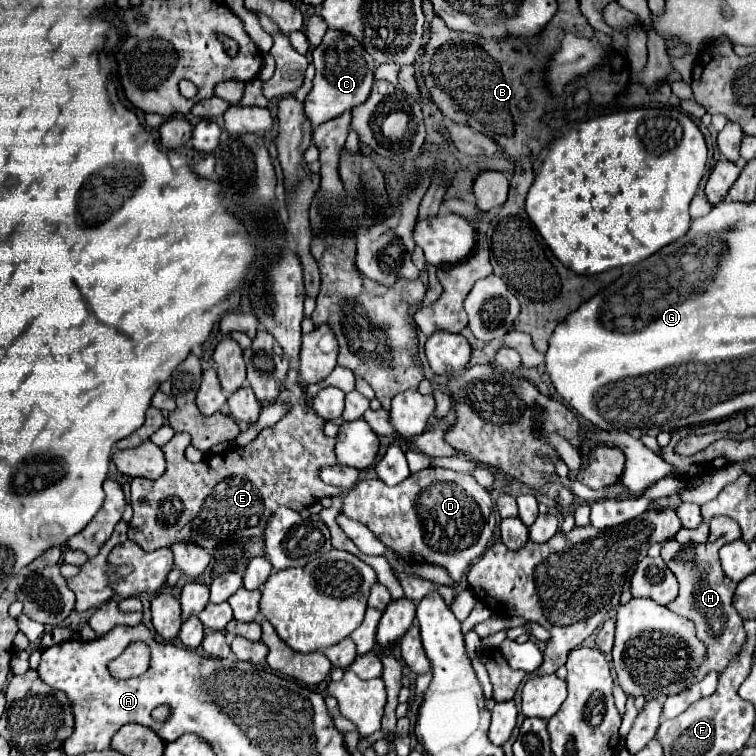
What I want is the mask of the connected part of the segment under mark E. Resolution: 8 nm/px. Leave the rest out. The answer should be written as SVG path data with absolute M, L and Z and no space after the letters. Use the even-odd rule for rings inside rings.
M290 365L286 377L286 389L280 391L276 403L292 403L292 409L268 429L262 429L258 437L246 447L232 447L224 453L216 453L210 459L200 463L190 463L184 457L184 449L190 445L188 433L176 433L164 447L166 455L166 471L158 479L132 479L132 509L134 517L128 527L128 539L136 541L144 551L154 551L160 547L170 547L174 541L190 541L198 543L204 549L212 549L224 537L262 537L266 529L266 521L278 507L290 507L302 511L302 507L310 507L324 497L340 495L338 487L326 485L318 477L318 469L322 465L338 463L334 453L334 439L322 433L324 419L314 413L312 407L306 405L304 389L298 383L298 365Z

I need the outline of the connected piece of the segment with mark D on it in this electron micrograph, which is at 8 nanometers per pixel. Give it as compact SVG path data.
M428 467L420 473L412 473L402 483L388 487L380 479L358 481L344 497L344 515L364 523L386 547L398 557L410 563L434 563L444 567L454 581L460 581L466 569L486 551L494 533L494 503L490 491L486 491L472 475L462 475L450 469Z

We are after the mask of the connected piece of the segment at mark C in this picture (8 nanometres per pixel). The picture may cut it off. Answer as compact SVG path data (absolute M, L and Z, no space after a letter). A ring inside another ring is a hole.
M328 29L322 43L312 53L314 65L316 65L316 77L314 87L308 93L304 101L304 111L312 125L320 125L324 121L330 121L332 117L338 117L346 109L354 109L356 105L364 103L370 95L370 89L374 85L374 57L350 37L350 33L340 33L338 29Z

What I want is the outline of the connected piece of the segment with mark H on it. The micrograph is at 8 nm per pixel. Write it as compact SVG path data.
M714 517L710 521L710 537L706 543L690 543L682 545L676 543L676 539L670 539L662 543L662 559L668 565L668 569L676 575L680 583L680 593L670 605L666 605L672 613L678 613L680 617L686 617L694 623L698 639L706 645L706 661L698 667L698 673L686 681L686 685L696 683L702 679L708 671L722 671L734 655L740 651L740 647L746 641L746 633L742 627L742 617L738 617L738 611L732 605L732 595L736 589L736 583L724 575L718 561L718 551L722 545L732 543L740 539L740 527L730 517Z

